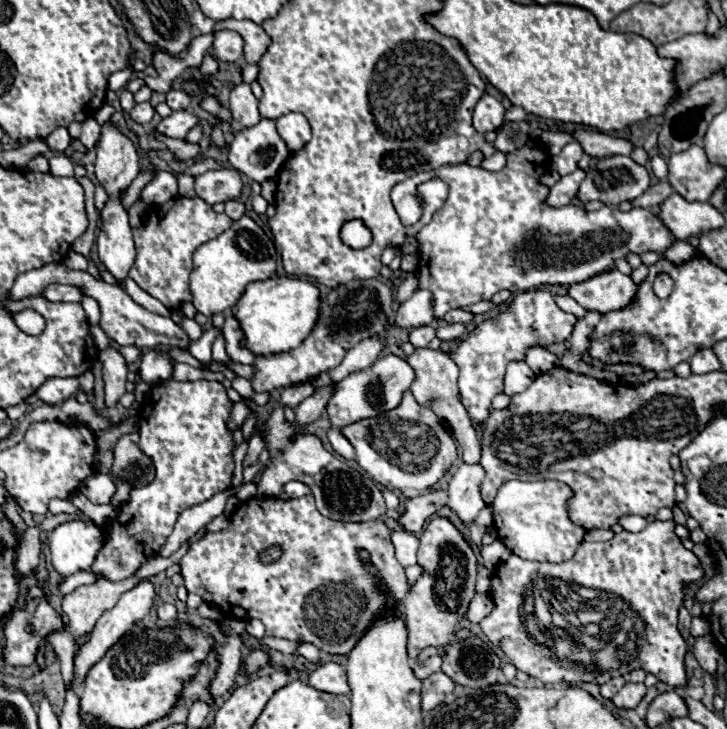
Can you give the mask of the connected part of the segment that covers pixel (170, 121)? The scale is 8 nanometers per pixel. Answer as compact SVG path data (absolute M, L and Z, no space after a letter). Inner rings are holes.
M176 110L156 124L156 132L168 138L186 138L188 130L198 124L198 118L188 110Z

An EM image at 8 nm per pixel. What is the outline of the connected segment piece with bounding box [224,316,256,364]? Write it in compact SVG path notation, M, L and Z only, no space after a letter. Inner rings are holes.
M226 316L226 324L224 324L224 338L226 338L226 352L234 362L240 364L254 364L256 356L246 350L242 346L242 332L238 330L238 322L234 320L234 316Z

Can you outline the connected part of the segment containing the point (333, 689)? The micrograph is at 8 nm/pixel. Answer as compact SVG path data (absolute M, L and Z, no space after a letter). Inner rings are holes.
M322 662L310 674L308 684L316 690L330 694L350 694L350 686L346 682L346 670L336 662Z

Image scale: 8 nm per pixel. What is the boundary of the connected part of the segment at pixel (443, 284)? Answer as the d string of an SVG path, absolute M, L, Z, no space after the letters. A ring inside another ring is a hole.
M526 144L518 152L508 154L508 162L500 172L488 172L484 168L474 168L468 164L442 166L438 170L420 172L392 188L392 194L390 194L392 204L402 224L410 226L422 216L422 203L417 193L418 186L426 180L432 180L434 176L438 176L450 186L450 196L444 208L440 208L434 214L432 222L424 226L416 236L420 242L422 258L424 258L420 260L420 268L418 268L420 270L418 286L428 288L434 294L434 316L436 318L442 318L452 308L470 306L480 300L490 300L500 290L524 292L524 290L532 290L544 284L564 284L564 286L576 284L598 272L612 268L612 262L616 258L626 258L628 252L642 254L646 250L652 250L652 252L662 254L666 248L670 248L676 242L672 232L664 228L664 222L648 208L632 208L630 212L622 212L616 206L602 206L596 212L586 212L580 206L564 206L560 212L558 208L546 206L544 198L546 198L548 188L538 182L542 172L546 171L546 162L549 162L549 157L544 148L540 148L538 144ZM530 232L538 232L538 236L526 240ZM518 250L526 254L526 260L518 258Z

